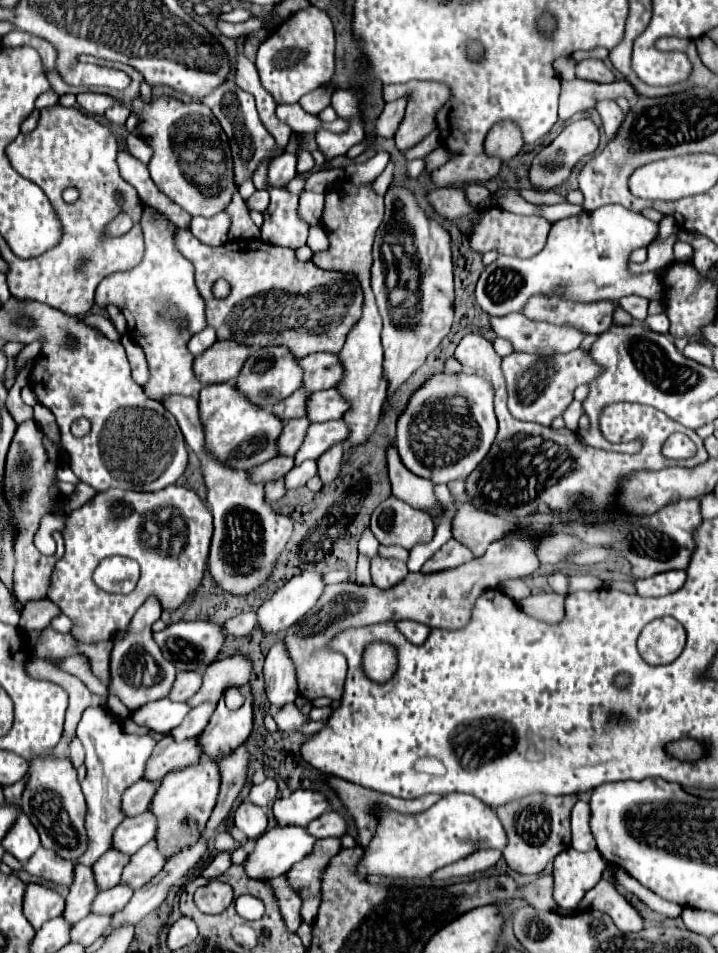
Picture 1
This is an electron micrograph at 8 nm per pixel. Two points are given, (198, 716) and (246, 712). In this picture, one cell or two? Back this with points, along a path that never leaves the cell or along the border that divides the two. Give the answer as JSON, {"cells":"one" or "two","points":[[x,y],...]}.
{"cells":"two","points":[[198,737],[200,734],[202,734],[204,730],[206,730],[207,725],[210,723],[211,717],[215,713],[217,713],[217,703]]}

